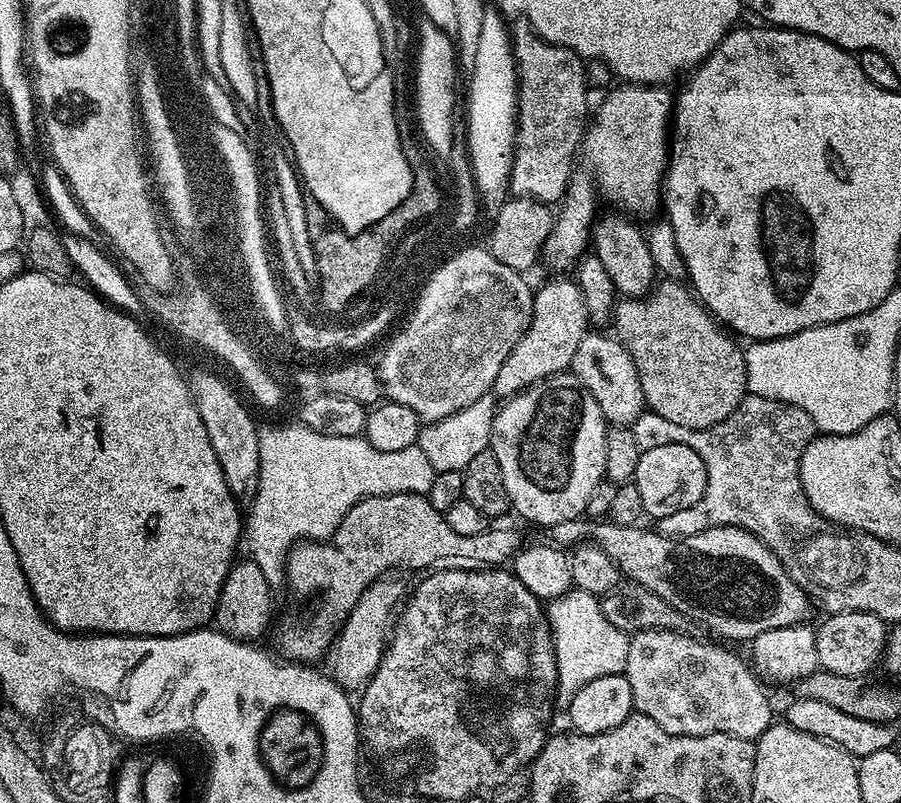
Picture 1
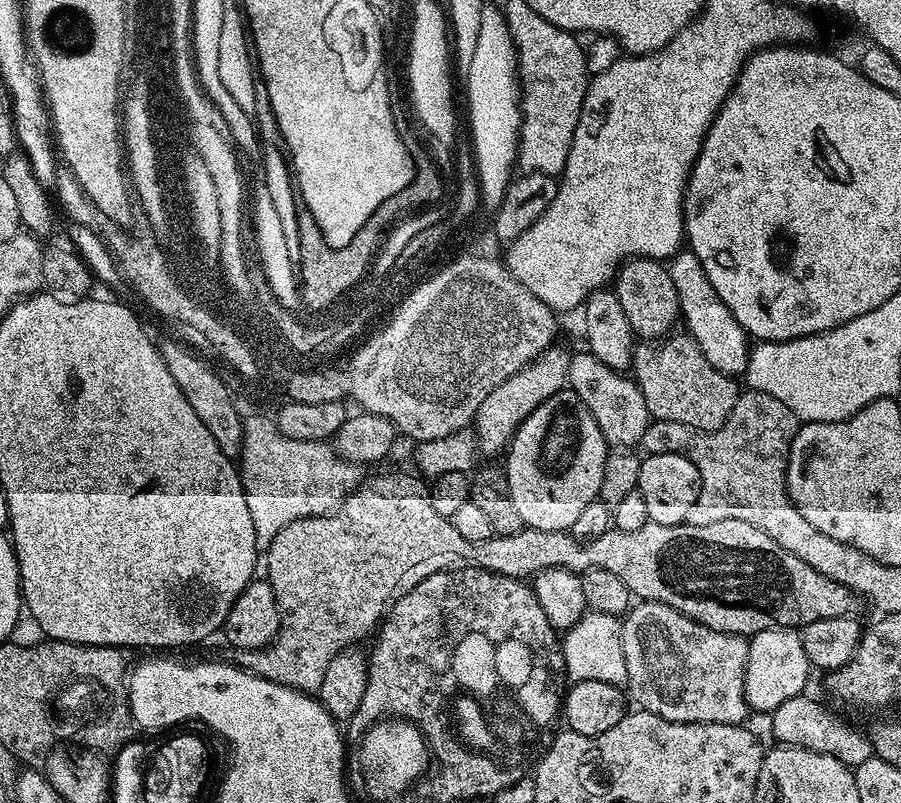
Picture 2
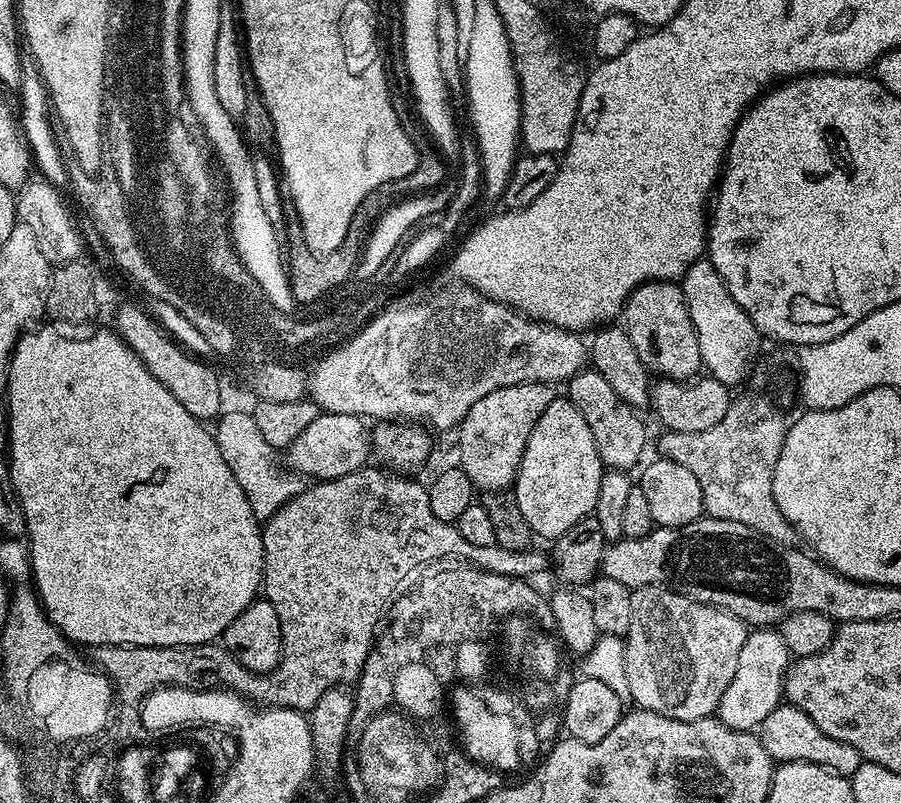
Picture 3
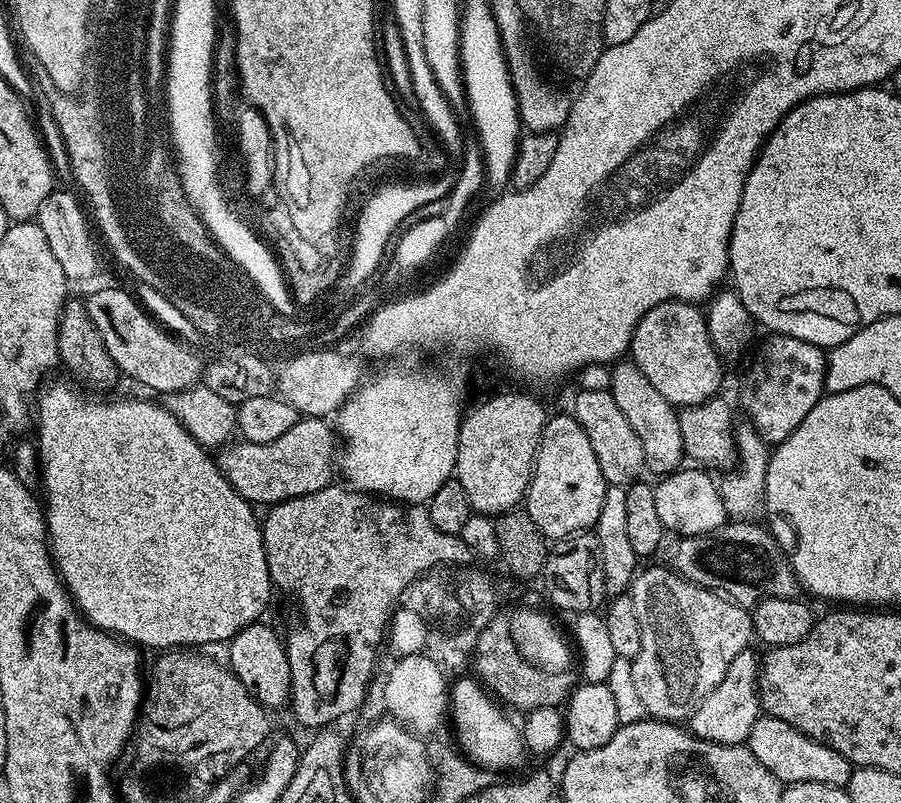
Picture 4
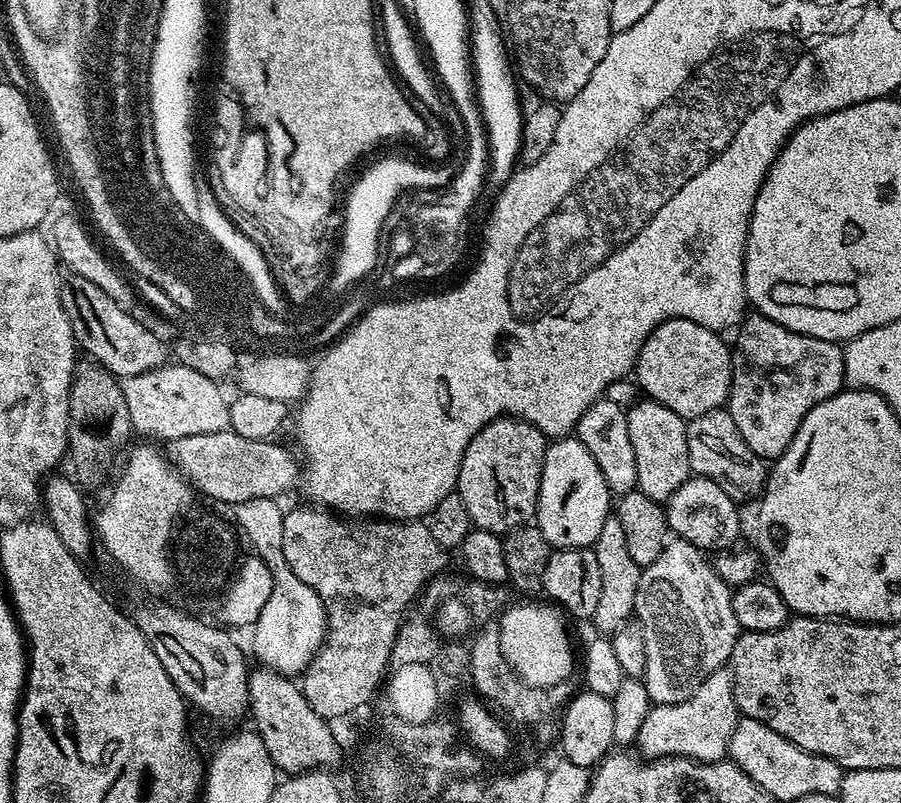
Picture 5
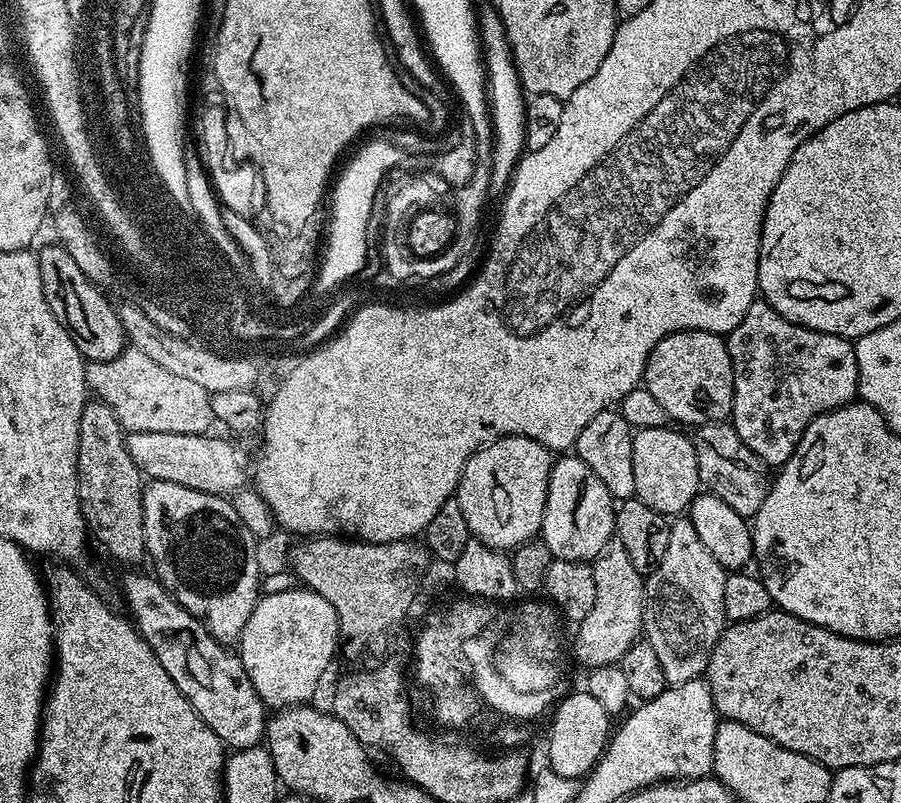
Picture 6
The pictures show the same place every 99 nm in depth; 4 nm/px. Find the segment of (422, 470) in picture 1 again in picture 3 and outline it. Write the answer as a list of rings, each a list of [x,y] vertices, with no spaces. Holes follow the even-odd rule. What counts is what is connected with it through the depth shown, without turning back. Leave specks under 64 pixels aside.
[[[253,413],[221,415],[215,421],[214,435],[218,450],[222,450],[222,458],[226,458],[226,466],[234,470],[234,478],[238,478],[238,486],[242,486],[250,502],[250,510],[254,510],[257,520],[267,522],[282,505],[304,491],[305,481],[295,471],[287,467],[280,468],[279,462],[276,461],[277,449],[272,448],[266,438],[262,438]]]

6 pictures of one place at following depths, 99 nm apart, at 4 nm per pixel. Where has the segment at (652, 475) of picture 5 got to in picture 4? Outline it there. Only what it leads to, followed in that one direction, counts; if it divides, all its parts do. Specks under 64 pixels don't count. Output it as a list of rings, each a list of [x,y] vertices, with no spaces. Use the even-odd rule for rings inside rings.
[[[624,358],[611,365],[612,377],[608,391],[611,392],[614,402],[618,402],[618,410],[622,410],[622,415],[626,417],[626,422],[630,422],[634,434],[638,434],[638,442],[642,442],[642,454],[644,455],[644,466],[649,473],[653,472],[653,477],[659,478],[668,476],[675,472],[677,468],[685,463],[686,457],[682,446],[682,426],[680,425],[680,412],[676,405],[666,402],[662,398],[662,393],[646,379],[646,374],[638,370],[638,366],[633,364],[631,359]]]

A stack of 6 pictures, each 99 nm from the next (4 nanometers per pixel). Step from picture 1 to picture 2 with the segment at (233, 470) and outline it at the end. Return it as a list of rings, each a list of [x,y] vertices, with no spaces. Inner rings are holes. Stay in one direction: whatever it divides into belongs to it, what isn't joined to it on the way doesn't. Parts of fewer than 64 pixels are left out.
[[[168,340],[165,344],[159,345],[160,357],[166,362],[170,374],[174,374],[174,382],[186,394],[186,402],[194,406],[194,414],[202,418],[202,426],[214,434],[214,442],[222,450],[222,454],[233,458],[239,457],[242,438],[244,437],[244,420],[240,419],[236,410],[229,404],[227,393],[221,388],[222,375],[219,371],[211,368],[204,360],[199,360],[192,352],[187,352],[184,348],[179,348],[174,341]]]

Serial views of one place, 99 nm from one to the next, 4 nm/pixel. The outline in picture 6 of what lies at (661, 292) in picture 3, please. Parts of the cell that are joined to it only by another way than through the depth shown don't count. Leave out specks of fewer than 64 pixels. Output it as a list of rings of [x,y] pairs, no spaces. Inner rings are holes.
[[[695,328],[662,338],[662,342],[650,350],[642,387],[662,406],[669,421],[677,425],[699,426],[727,421],[734,402],[734,370],[725,337]]]

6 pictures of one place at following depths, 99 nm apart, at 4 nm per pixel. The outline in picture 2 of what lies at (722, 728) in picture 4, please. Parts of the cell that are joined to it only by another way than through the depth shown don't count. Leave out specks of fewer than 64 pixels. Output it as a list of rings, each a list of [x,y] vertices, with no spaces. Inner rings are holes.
[[[795,628],[762,630],[748,640],[748,665],[744,675],[744,697],[753,713],[771,714],[790,698],[801,695],[808,684],[810,665],[802,646],[800,632]]]

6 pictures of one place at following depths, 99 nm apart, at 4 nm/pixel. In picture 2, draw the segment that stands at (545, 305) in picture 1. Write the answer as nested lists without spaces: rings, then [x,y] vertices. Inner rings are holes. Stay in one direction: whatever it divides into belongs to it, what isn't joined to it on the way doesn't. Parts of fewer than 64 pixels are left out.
[[[559,346],[548,348],[538,359],[531,360],[522,370],[518,370],[518,374],[506,378],[502,386],[494,386],[494,390],[486,394],[482,406],[478,406],[474,421],[476,446],[481,453],[496,456],[500,452],[501,455],[507,449],[518,426],[522,426],[522,422],[526,422],[526,418],[530,418],[530,414],[534,414],[534,410],[538,410],[542,402],[546,402],[546,398],[565,388],[568,383],[569,359],[569,353],[564,353]]]

